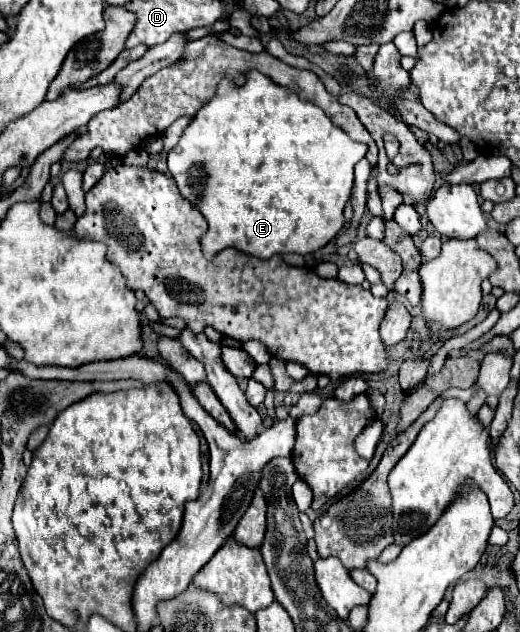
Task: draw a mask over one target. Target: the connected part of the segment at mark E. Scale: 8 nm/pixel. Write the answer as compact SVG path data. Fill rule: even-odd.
M249 70L245 72L245 82L241 86L237 86L233 82L231 76L225 76L215 94L197 110L197 114L193 116L193 120L189 122L189 126L185 128L183 136L179 138L177 146L169 152L167 156L167 164L169 164L169 172L177 182L177 188L181 190L181 196L191 202L207 220L209 230L207 234L201 238L201 248L205 252L207 258L211 258L213 254L217 254L219 250L227 248L227 246L235 246L241 252L249 252L255 258L267 260L273 254L287 254L287 252L295 252L295 254L311 254L315 250L319 250L321 246L325 246L341 228L343 228L343 208L349 202L351 196L351 188L353 188L353 166L365 156L365 144L359 144L355 140L351 140L343 130L339 130L339 126L333 124L333 120L313 102L301 100L297 98L299 94L295 94L293 90L275 84L271 78L267 78L265 74L257 72L257 70Z

